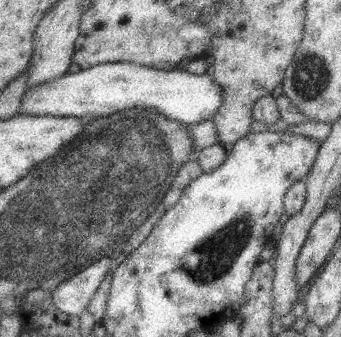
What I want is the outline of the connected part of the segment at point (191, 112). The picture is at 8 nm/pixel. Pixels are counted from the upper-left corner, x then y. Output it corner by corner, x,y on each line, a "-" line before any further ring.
112,62
65,73
24,90
18,106
20,114
81,118
116,113
140,106
187,126
210,119
221,104
222,92
206,73
192,74
178,69
155,70
129,62

